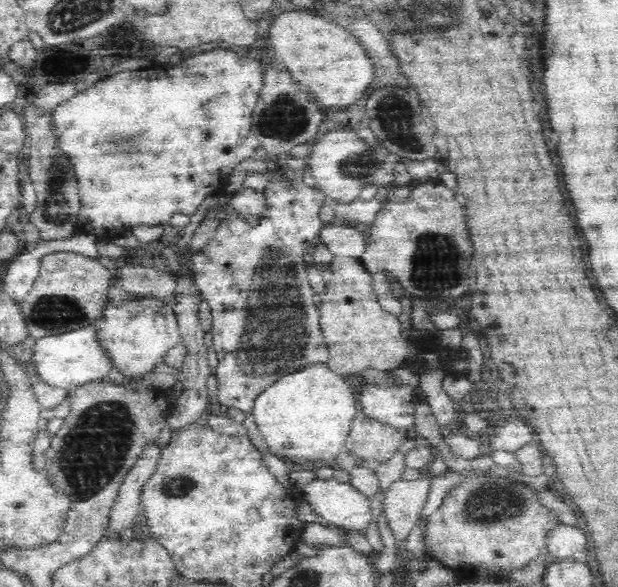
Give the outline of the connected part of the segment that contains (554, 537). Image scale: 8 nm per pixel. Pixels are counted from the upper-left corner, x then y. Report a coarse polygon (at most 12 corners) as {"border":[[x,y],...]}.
{"border":[[559,523],[545,537],[552,560],[585,550],[585,534]]}

